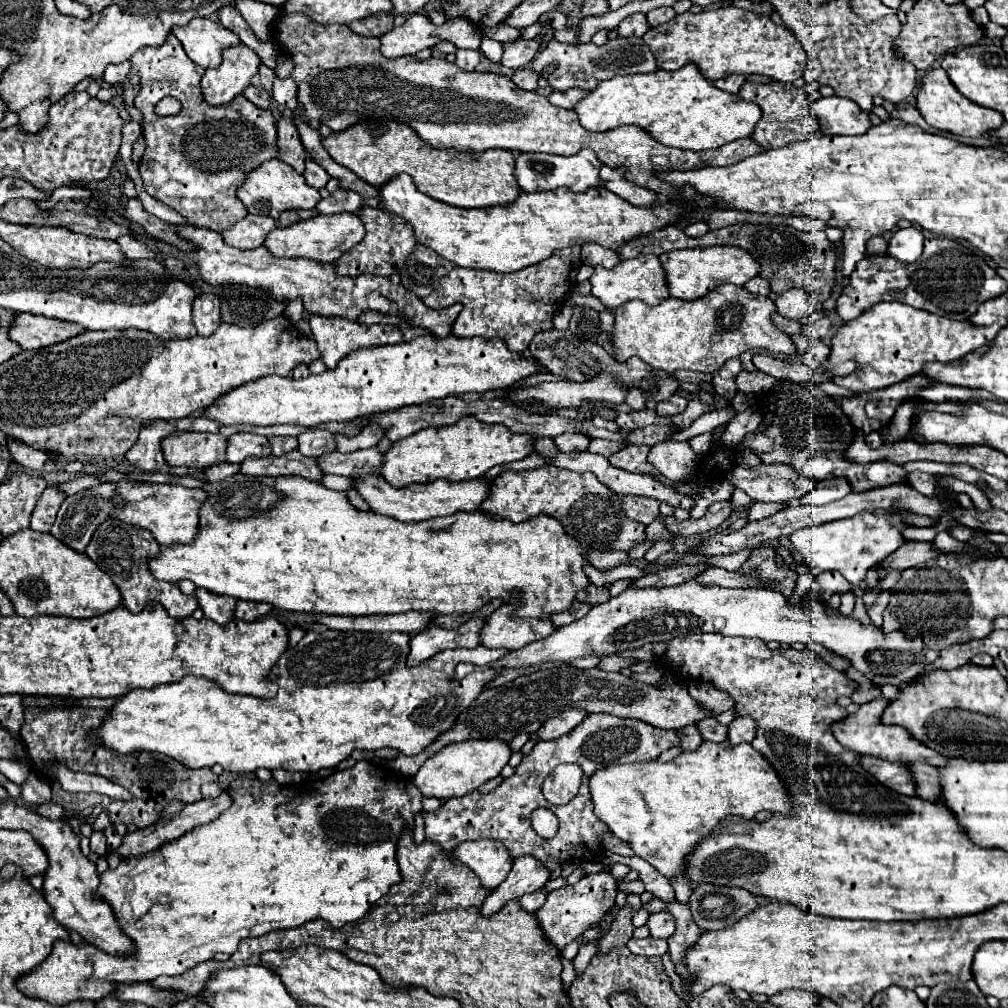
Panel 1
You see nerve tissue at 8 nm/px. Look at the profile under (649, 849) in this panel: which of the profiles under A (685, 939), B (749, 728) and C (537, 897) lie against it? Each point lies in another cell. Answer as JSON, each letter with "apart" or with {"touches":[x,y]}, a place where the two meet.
{"A":{"touches":[680,900]},"B":{"touches":[737,744]},"C":"apart"}

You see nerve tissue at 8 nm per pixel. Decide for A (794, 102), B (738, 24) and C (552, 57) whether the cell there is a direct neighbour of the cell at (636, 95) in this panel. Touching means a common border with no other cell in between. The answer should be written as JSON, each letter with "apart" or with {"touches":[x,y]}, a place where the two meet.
{"A":{"touches":[757,106]},"B":{"touches":[684,66]},"C":{"touches":[623,75]}}

